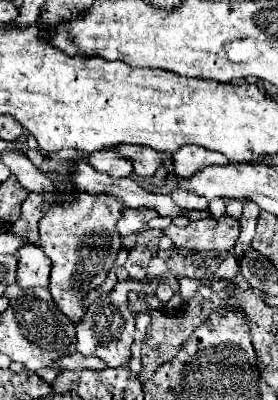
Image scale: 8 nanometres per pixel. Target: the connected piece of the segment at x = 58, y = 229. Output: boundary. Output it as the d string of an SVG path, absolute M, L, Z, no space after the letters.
M78 193L76 203L54 203L54 205L50 205L50 209L40 219L40 247L52 261L52 273L50 273L48 289L52 293L54 303L58 305L58 309L76 325L88 313L88 309L82 303L84 295L88 291L98 289L104 283L104 279L108 277L110 269L114 267L116 253L122 245L120 235L116 231L116 219L120 219L122 209L124 209L124 205L118 199L108 199L108 195Z

